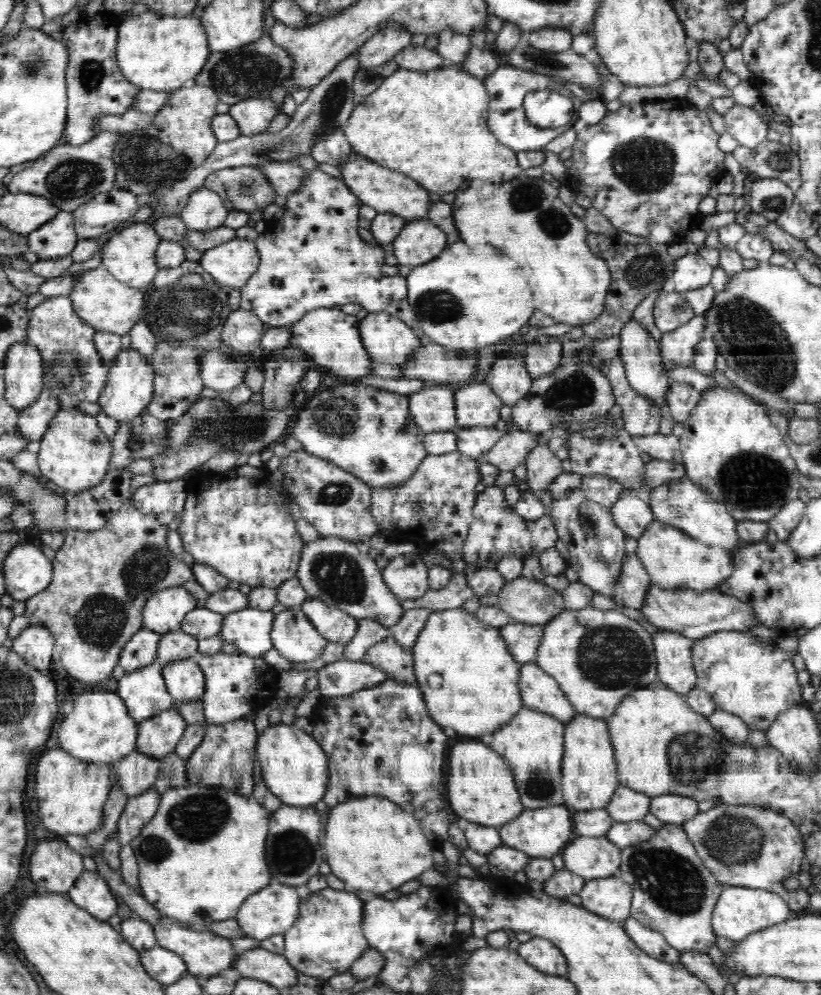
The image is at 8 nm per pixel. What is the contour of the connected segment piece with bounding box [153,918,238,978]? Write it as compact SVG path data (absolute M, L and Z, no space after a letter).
M162 918L158 920L156 926L153 926L153 929L157 945L182 956L187 966L187 973L192 976L208 978L216 976L222 971L233 969L233 965L237 962L238 954L229 938L218 936L208 928L204 928L202 931L195 928L186 928L186 926L178 926L176 922L172 924L168 918Z

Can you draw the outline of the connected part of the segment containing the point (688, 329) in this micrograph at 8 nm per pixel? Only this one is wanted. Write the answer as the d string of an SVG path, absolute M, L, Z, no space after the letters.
M702 315L683 324L680 328L667 334L662 333L660 354L665 372L669 374L675 366L692 367L698 344L706 335L706 319Z

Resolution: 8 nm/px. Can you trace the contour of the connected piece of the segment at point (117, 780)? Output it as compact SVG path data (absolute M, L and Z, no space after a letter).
M138 751L131 752L121 760L115 761L113 784L130 797L152 790L160 770L160 759Z

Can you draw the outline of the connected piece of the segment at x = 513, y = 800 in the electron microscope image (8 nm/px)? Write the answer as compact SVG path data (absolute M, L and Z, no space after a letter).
M460 742L450 748L446 761L448 766L446 790L450 796L450 806L460 818L498 828L516 819L526 809L522 805L512 769L490 746L482 742Z

